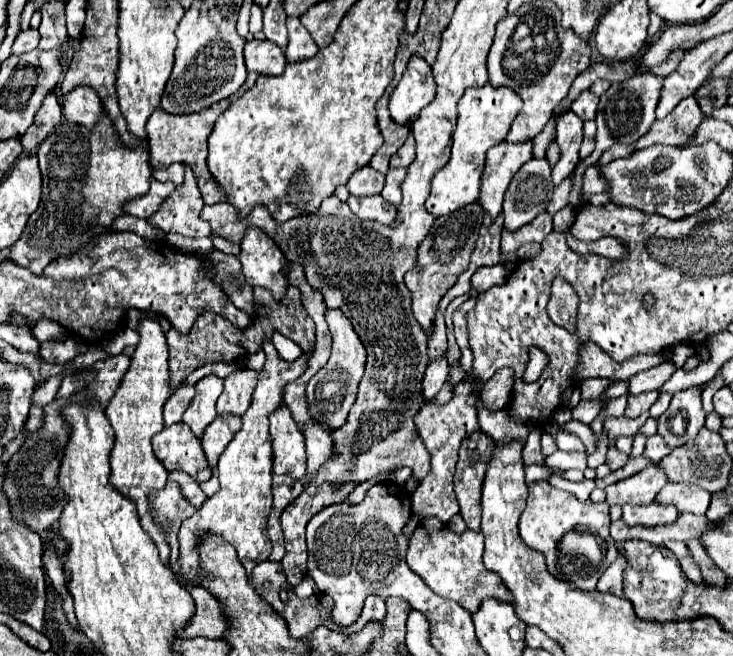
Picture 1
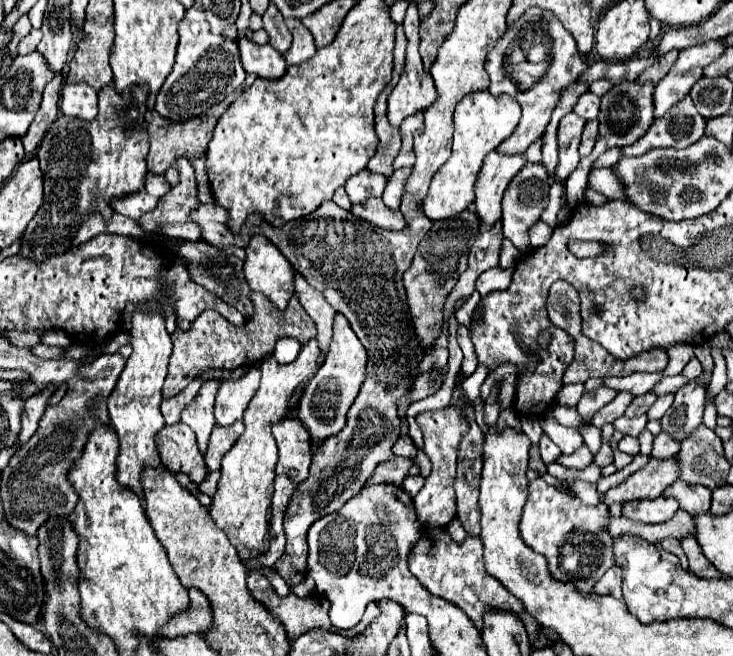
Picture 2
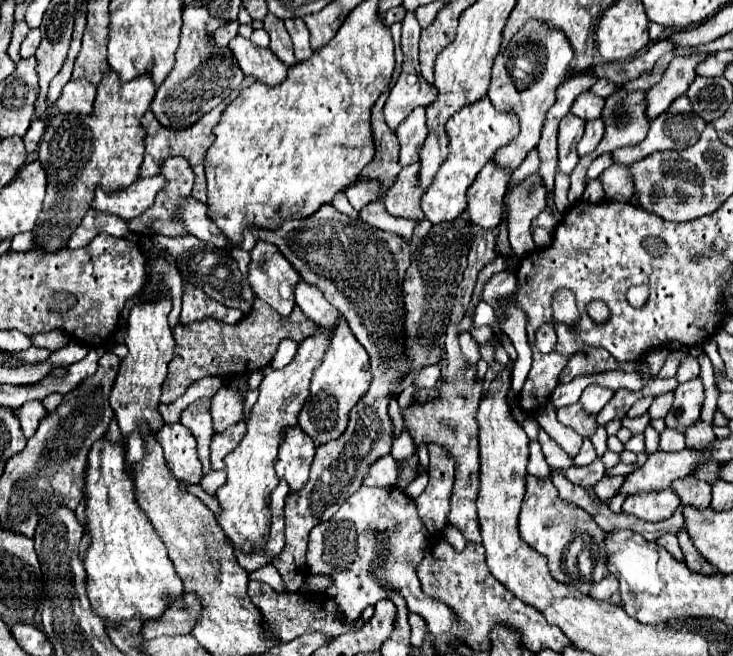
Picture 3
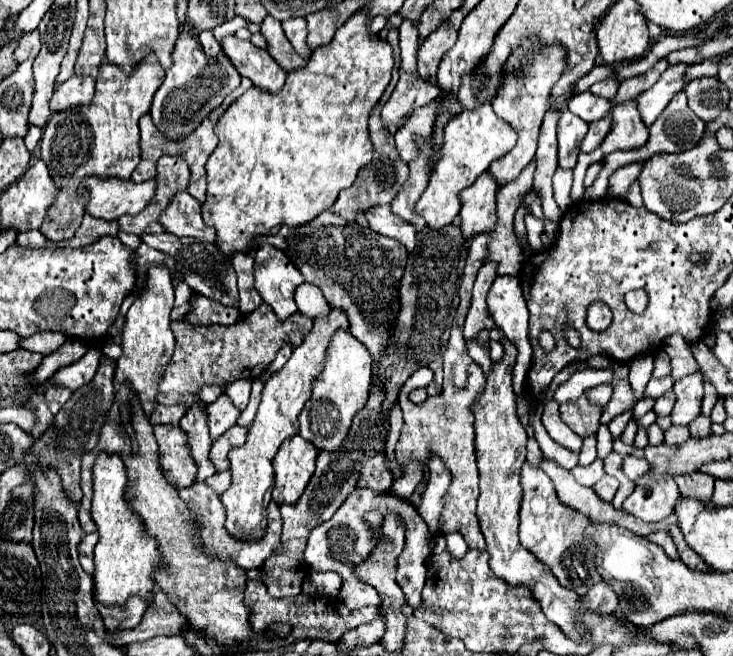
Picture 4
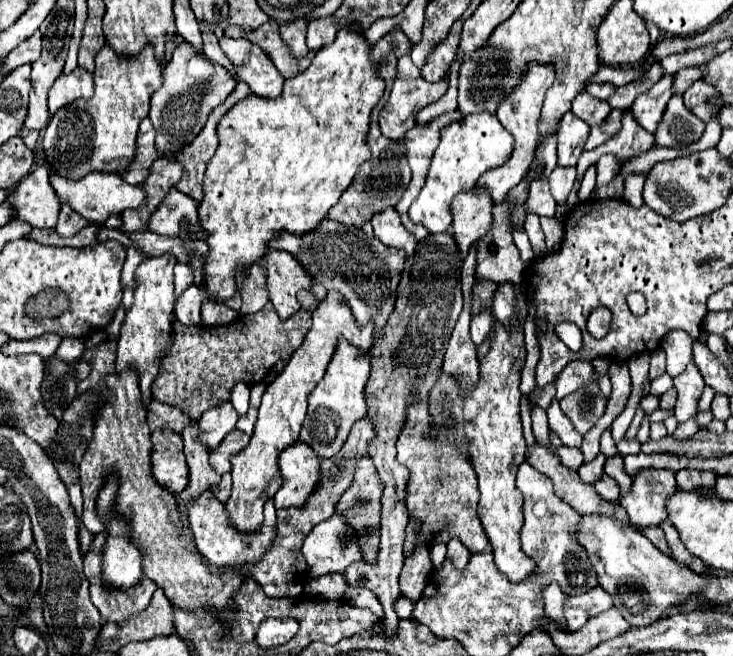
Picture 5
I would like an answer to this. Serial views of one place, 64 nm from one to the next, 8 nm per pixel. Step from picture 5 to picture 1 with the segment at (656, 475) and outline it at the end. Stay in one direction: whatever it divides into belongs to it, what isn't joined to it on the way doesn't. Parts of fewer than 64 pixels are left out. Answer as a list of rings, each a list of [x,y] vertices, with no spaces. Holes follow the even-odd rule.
[[[652,502],[652,504],[646,504],[646,506],[630,506],[630,504],[624,504],[622,506],[624,510],[624,520],[626,524],[632,524],[632,526],[660,526],[660,524],[670,524],[670,520],[676,520],[676,514],[678,514],[678,508],[674,504],[658,504],[658,502]]]

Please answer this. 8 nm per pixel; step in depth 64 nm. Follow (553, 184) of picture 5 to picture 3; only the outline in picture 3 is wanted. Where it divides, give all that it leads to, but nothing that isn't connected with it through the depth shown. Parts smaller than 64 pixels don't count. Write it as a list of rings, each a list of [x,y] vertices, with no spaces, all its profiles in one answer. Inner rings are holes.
[[[558,170],[556,184],[554,184],[554,202],[556,202],[560,214],[564,214],[568,208],[568,188],[570,188],[570,176]]]

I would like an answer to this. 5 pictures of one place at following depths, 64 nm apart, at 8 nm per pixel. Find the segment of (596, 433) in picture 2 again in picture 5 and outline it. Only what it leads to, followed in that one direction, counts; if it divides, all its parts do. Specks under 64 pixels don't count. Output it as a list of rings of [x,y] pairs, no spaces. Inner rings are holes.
[[[606,430],[604,436],[602,436],[602,440],[600,440],[600,452],[606,454],[606,456],[616,456],[619,454],[618,450],[616,450],[616,442],[612,440],[610,430]]]

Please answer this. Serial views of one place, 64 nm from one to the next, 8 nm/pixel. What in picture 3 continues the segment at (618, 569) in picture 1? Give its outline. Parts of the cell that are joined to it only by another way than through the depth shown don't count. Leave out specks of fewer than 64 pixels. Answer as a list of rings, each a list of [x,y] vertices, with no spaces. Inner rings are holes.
[[[604,576],[604,580],[596,582],[588,594],[594,600],[604,600],[610,604],[620,604],[620,592],[614,576]]]

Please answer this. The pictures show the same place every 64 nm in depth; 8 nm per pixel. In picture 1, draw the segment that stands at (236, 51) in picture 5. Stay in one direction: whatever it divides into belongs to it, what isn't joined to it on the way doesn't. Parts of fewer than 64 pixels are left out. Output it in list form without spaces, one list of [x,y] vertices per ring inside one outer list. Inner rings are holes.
[[[268,40],[246,42],[244,62],[246,62],[248,72],[258,72],[264,76],[280,76],[284,72],[284,66],[286,66],[284,50]]]

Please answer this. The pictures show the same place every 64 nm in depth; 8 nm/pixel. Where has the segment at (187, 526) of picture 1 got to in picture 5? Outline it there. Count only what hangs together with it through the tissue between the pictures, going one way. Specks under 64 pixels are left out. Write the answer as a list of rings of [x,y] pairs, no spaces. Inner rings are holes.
[[[328,292],[328,296],[320,302],[320,306],[314,310],[314,324],[310,332],[306,334],[302,346],[292,354],[286,368],[278,374],[278,378],[266,388],[254,428],[254,436],[244,448],[244,452],[232,456],[232,494],[226,502],[226,510],[230,512],[230,520],[238,530],[252,532],[262,524],[262,506],[266,502],[266,486],[272,480],[280,480],[280,468],[278,468],[278,456],[284,448],[298,442],[300,426],[306,416],[306,400],[308,394],[314,390],[314,386],[322,380],[326,374],[326,368],[334,356],[338,338],[346,338],[352,346],[356,346],[362,354],[370,350],[372,346],[372,334],[374,324],[368,322],[366,326],[358,326],[358,322],[352,316],[352,310],[348,304],[344,304],[344,298],[340,292]]]

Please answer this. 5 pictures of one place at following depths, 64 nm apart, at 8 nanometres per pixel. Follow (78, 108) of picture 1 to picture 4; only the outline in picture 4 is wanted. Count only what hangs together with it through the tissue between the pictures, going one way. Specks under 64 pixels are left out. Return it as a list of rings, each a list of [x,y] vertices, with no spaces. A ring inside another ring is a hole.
[[[74,74],[72,78],[54,88],[54,94],[50,98],[50,110],[60,112],[64,108],[84,106],[92,102],[92,96],[94,96],[94,78]]]

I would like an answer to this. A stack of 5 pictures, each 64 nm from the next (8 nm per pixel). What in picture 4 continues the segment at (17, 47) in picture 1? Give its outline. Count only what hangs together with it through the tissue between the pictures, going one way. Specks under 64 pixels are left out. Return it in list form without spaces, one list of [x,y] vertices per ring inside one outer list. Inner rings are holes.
[[[34,30],[34,32],[30,32],[28,36],[24,36],[20,40],[20,44],[14,52],[14,60],[20,64],[28,58],[36,58],[38,52],[40,52],[40,34],[38,34],[38,30]]]

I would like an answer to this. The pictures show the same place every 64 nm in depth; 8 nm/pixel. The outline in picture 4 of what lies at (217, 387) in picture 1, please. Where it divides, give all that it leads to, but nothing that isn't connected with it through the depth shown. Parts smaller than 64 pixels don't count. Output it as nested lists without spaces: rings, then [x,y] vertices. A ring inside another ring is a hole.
[[[204,406],[192,408],[192,412],[186,412],[184,420],[180,422],[180,428],[188,436],[188,448],[190,448],[192,460],[198,468],[196,482],[204,482],[206,478],[214,476],[214,472],[216,472],[210,458],[208,458],[212,438],[208,436],[208,424],[204,420]]]

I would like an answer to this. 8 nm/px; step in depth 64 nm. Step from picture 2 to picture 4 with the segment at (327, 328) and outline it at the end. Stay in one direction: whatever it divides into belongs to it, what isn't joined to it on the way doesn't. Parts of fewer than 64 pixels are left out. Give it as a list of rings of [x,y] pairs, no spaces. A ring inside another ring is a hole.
[[[306,282],[306,284],[298,286],[294,299],[300,314],[304,314],[308,318],[322,318],[322,316],[328,316],[328,312],[330,312],[330,304],[322,296],[322,290],[316,288],[314,284]]]

